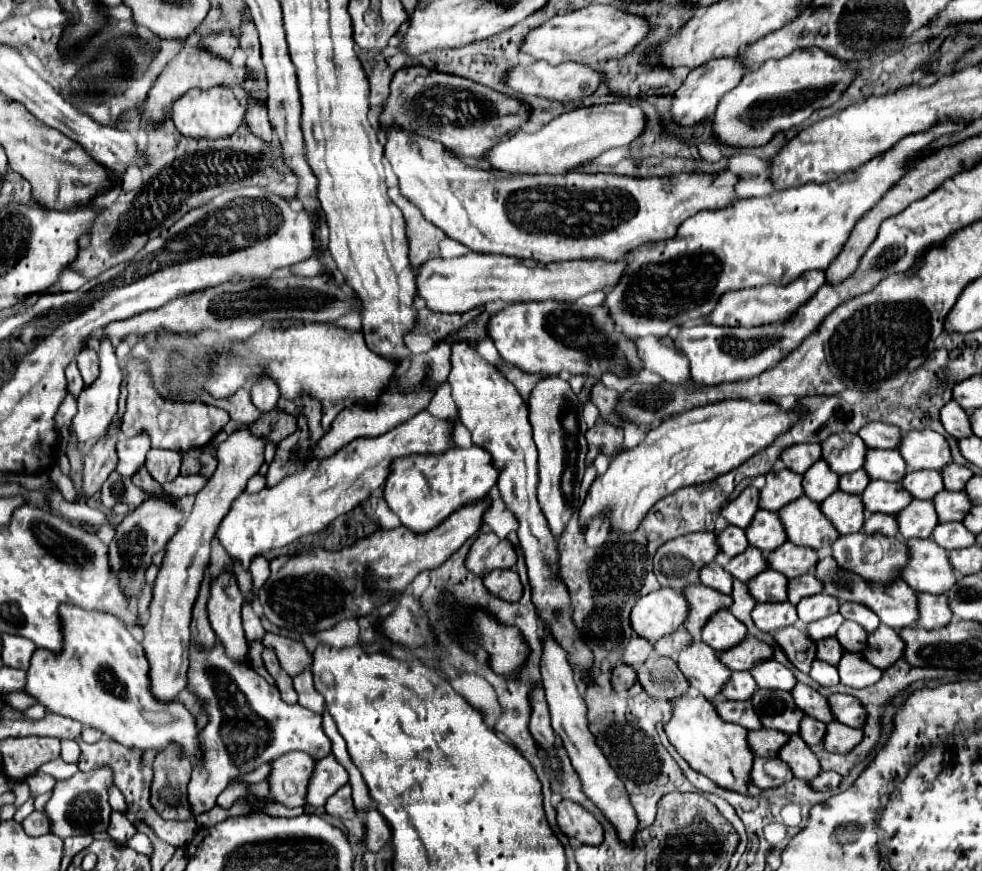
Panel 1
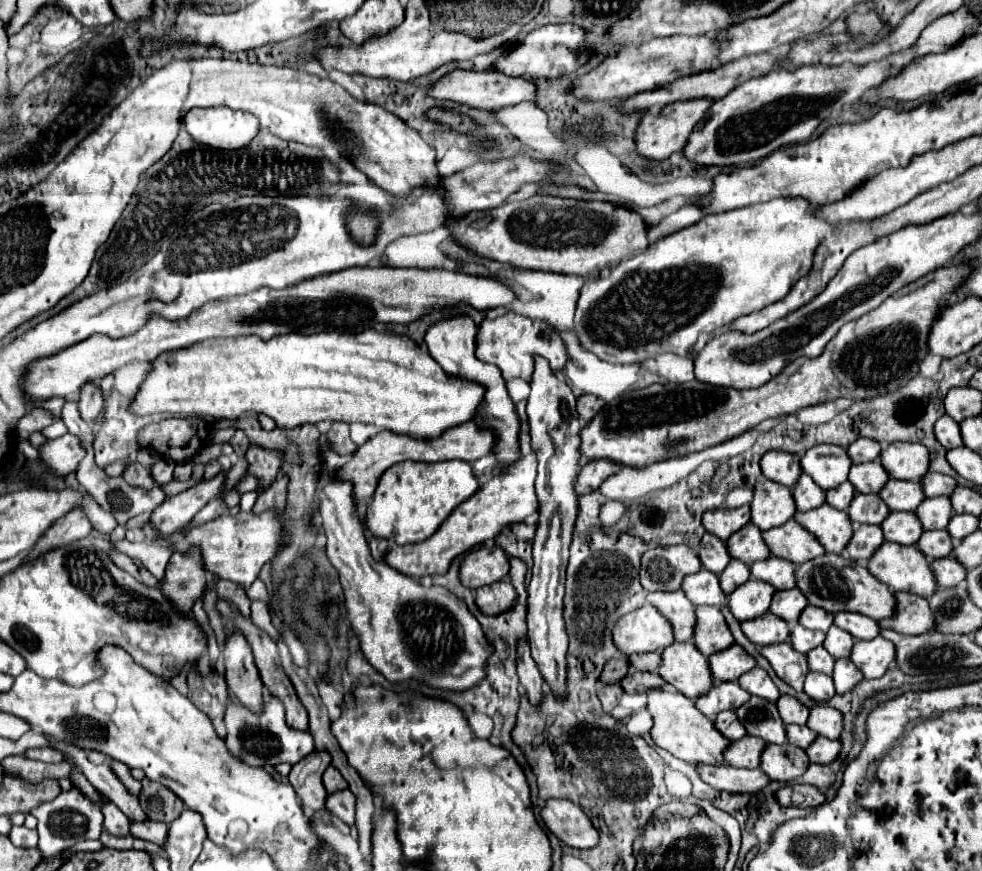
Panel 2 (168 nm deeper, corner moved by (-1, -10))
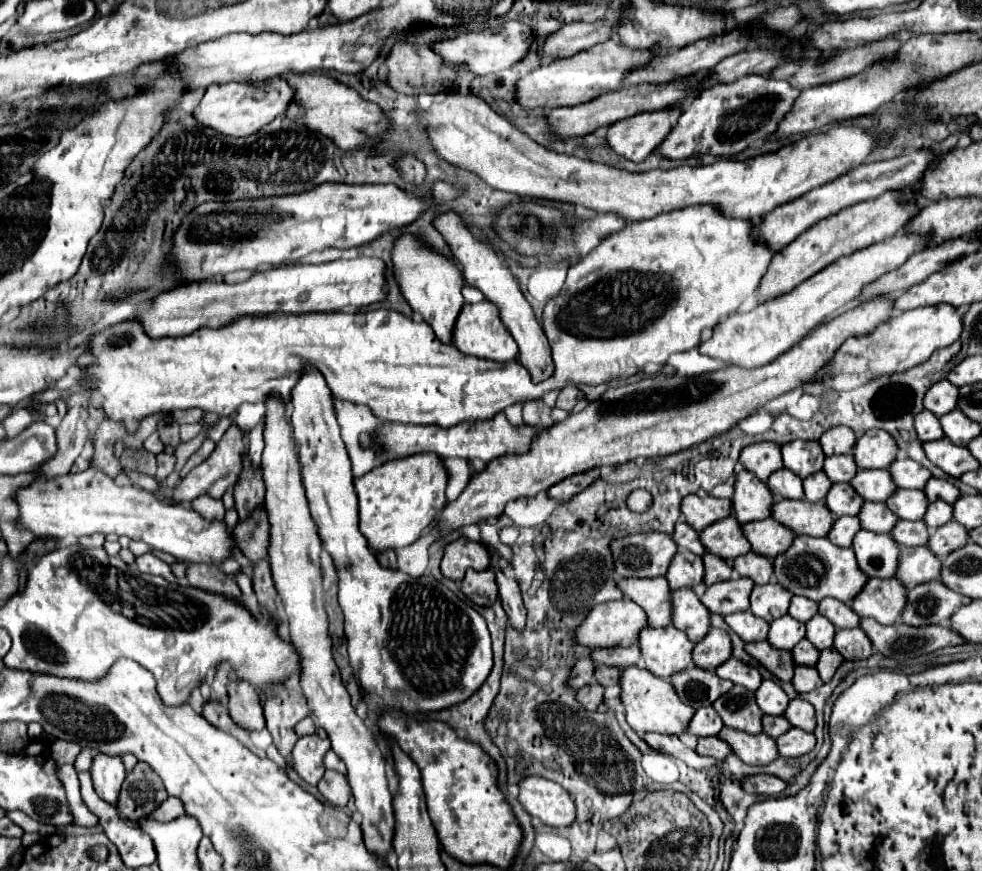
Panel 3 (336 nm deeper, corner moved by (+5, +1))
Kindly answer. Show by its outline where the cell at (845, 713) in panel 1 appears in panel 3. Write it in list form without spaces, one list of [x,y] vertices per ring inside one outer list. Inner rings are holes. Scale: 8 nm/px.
[[[792,699],[788,703],[788,709],[784,711],[784,717],[788,719],[788,723],[792,727],[798,727],[798,729],[804,729],[804,731],[810,731],[810,733],[816,727],[814,707],[804,699]]]

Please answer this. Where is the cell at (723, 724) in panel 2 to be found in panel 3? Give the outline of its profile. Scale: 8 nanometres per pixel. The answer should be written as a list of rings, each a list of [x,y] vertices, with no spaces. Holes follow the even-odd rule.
[[[704,707],[704,709],[696,709],[692,721],[688,723],[686,733],[694,737],[710,737],[710,735],[718,735],[722,727],[724,725],[720,721],[720,715],[712,707]]]

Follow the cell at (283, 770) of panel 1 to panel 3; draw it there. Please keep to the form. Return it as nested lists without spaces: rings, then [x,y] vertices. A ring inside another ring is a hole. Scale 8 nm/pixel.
[[[306,735],[300,737],[294,745],[292,759],[294,759],[294,769],[296,773],[310,785],[318,785],[318,781],[324,777],[324,763],[322,757],[330,749],[328,739],[320,739],[318,735]]]

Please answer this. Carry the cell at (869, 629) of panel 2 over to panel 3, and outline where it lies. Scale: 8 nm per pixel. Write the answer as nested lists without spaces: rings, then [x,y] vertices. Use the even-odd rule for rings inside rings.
[[[824,599],[818,603],[818,613],[824,615],[836,629],[852,629],[860,623],[860,617],[852,609],[836,599]]]

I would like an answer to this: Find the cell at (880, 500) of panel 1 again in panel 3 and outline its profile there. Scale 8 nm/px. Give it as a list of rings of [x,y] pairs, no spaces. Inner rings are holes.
[[[848,483],[832,485],[832,489],[826,495],[826,507],[832,511],[834,519],[842,515],[858,515],[862,503],[864,499],[852,493],[852,487]]]

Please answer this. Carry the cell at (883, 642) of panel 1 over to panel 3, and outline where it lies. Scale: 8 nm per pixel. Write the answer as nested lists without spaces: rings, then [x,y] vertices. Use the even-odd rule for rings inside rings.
[[[840,629],[834,637],[834,649],[844,659],[866,659],[872,655],[872,643],[862,629]]]

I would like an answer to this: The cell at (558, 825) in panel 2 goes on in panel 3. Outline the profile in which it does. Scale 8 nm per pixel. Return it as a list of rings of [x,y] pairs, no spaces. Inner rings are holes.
[[[524,777],[518,783],[522,807],[550,827],[568,827],[576,819],[576,805],[568,791],[542,777]]]

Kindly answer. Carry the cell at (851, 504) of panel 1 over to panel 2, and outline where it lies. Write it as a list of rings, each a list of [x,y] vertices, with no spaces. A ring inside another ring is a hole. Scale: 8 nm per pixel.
[[[822,504],[810,512],[796,512],[794,518],[820,540],[826,552],[832,554],[842,554],[854,534],[850,516],[846,516],[844,510],[830,508],[830,504]]]

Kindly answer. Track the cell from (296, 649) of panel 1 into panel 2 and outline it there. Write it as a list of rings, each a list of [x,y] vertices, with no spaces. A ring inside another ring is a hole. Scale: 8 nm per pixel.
[[[252,602],[252,620],[254,620],[254,624],[258,624],[260,628],[264,628],[264,632],[266,632],[274,642],[278,642],[278,632],[276,632],[276,628],[274,628],[272,622],[270,622],[268,606],[266,606],[264,602]]]

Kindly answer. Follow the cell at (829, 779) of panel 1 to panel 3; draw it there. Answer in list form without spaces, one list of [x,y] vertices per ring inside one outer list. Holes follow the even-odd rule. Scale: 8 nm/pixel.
[[[748,775],[742,777],[742,789],[754,795],[774,795],[784,791],[786,783],[774,775]]]

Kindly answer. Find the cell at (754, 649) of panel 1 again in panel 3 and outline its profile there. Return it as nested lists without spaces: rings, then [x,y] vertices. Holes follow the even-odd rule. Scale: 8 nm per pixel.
[[[710,629],[708,635],[694,645],[692,649],[694,665],[700,669],[714,671],[720,663],[724,663],[732,655],[732,643],[726,631],[722,629]]]

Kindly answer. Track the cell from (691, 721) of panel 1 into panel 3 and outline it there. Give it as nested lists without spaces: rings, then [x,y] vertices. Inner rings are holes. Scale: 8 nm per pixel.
[[[626,667],[620,673],[620,701],[626,709],[626,721],[628,725],[638,733],[670,733],[670,735],[680,735],[688,727],[694,709],[676,697],[676,691],[672,689],[672,683],[648,673],[646,669],[638,667]]]

